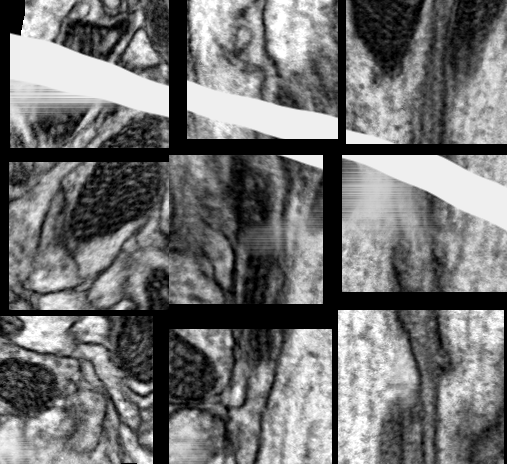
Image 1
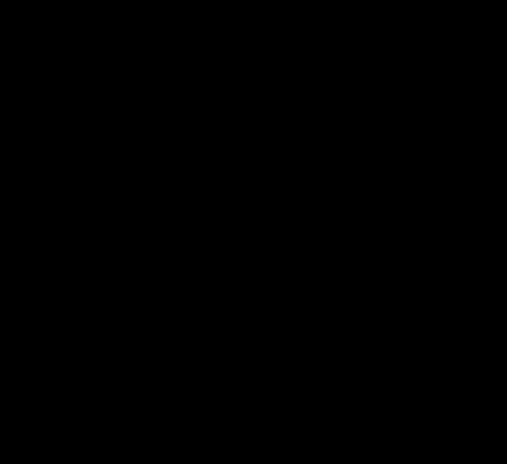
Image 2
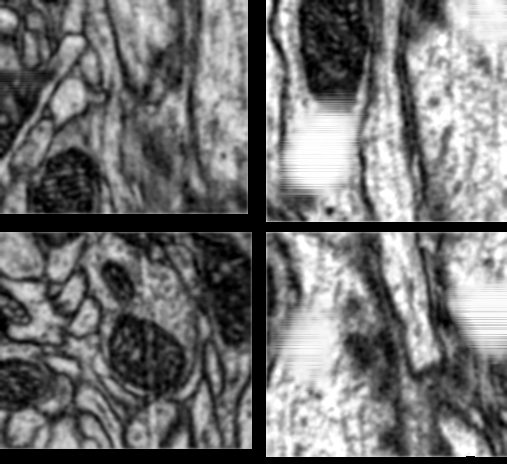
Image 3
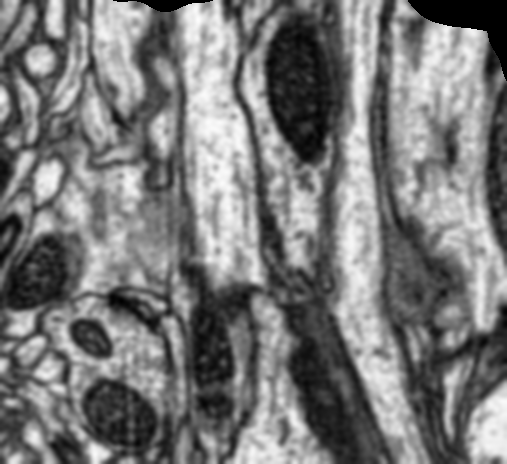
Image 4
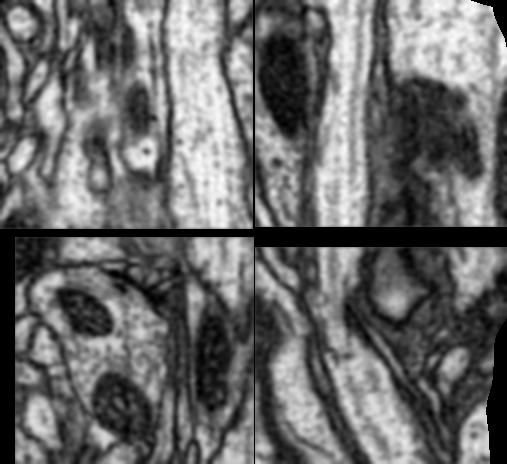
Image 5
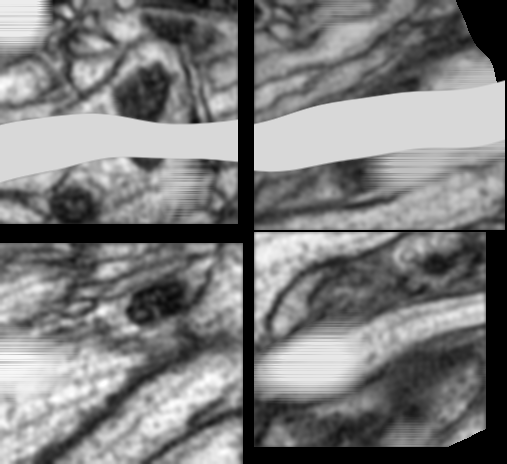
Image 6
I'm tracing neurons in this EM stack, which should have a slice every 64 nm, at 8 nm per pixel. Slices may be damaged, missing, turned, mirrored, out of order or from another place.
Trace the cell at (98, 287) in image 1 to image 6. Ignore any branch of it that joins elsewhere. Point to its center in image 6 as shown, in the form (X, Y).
(83, 43)

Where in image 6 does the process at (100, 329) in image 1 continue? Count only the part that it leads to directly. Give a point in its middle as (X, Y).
(86, 71)

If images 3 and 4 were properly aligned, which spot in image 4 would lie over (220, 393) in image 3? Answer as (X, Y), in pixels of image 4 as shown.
(200, 459)

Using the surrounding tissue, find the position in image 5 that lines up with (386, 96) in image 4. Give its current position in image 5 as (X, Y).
(380, 83)

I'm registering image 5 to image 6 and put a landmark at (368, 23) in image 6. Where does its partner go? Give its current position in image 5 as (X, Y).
(49, 84)

